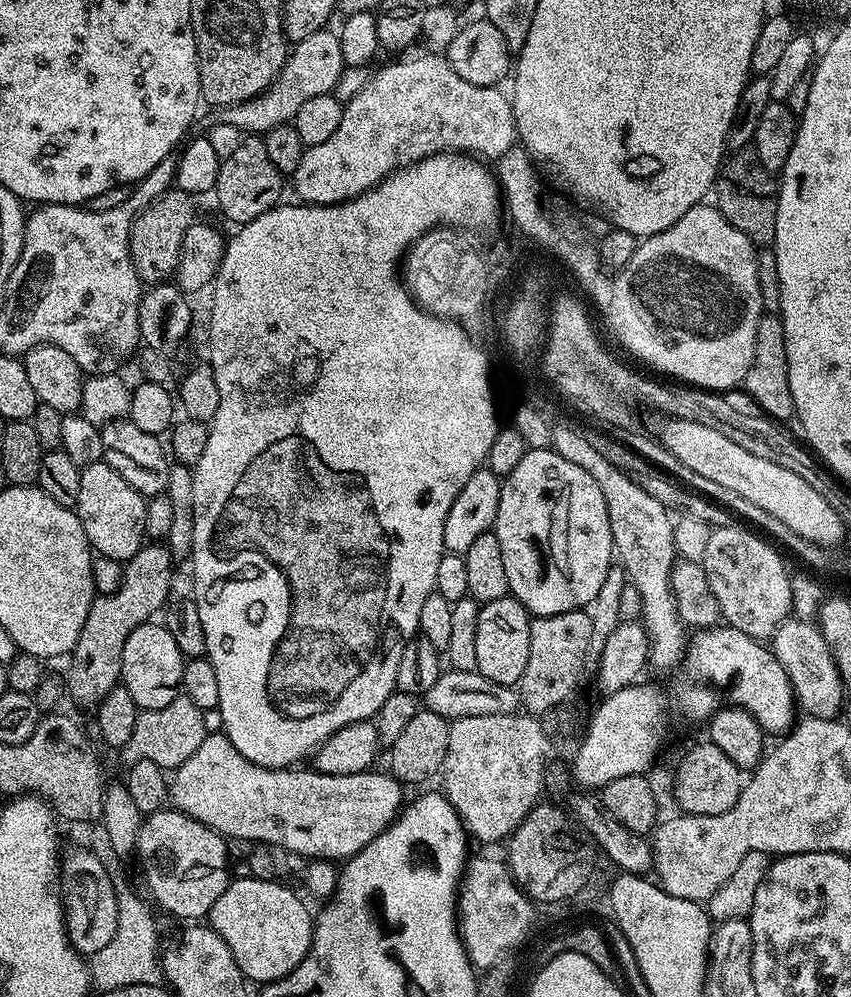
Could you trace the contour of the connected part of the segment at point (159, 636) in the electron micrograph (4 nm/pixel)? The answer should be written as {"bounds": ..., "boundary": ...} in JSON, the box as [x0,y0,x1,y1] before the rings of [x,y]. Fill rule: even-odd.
{"bounds":[122,623,185,709],"boundary":[[[163,623],[140,624],[134,634],[126,638],[126,646],[122,650],[122,687],[130,690],[130,698],[134,698],[137,709],[161,708],[174,702],[181,691],[185,663],[185,656],[178,650],[178,642],[170,638],[170,630],[166,630]]]}

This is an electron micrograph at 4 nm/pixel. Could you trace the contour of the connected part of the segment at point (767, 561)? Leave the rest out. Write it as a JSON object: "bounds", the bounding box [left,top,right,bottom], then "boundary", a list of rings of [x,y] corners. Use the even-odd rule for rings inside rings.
{"bounds":[700,524,791,640],"boundary":[[[734,524],[711,529],[700,563],[705,570],[710,590],[719,604],[721,617],[729,627],[742,630],[747,636],[766,640],[791,615],[790,572],[787,572],[777,550],[754,533]]]}

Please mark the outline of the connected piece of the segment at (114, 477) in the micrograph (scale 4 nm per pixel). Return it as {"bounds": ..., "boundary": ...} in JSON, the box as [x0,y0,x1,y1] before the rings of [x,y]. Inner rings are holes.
{"bounds":[74,462,146,562],"boundary":[[[103,462],[88,464],[80,469],[82,486],[78,486],[78,502],[74,509],[86,530],[86,538],[93,553],[121,562],[131,560],[146,543],[146,498],[118,470]]]}

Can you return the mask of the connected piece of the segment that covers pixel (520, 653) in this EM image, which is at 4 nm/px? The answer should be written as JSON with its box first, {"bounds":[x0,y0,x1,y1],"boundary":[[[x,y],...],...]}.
{"bounds":[476,594,532,685],"boundary":[[[511,594],[483,605],[478,614],[476,671],[490,678],[490,682],[519,685],[526,670],[526,658],[530,658],[532,621],[528,609]]]}

